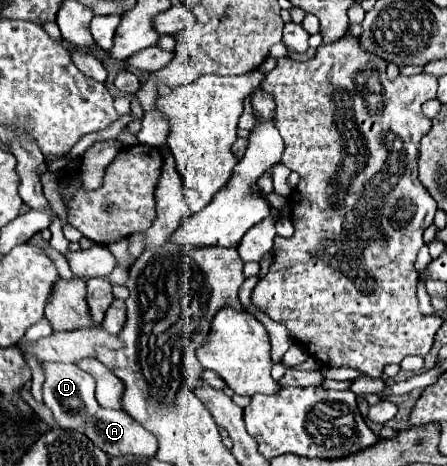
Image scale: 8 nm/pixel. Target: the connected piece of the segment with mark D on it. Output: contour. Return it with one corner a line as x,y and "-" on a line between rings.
44,363
44,403
46,407
52,411
54,421
62,427
62,429
72,429
72,431
84,431
84,423
100,409
96,397
94,397
94,389
96,389
96,381
82,371
78,365
70,365
70,363

